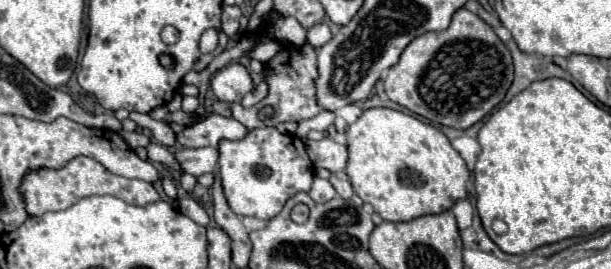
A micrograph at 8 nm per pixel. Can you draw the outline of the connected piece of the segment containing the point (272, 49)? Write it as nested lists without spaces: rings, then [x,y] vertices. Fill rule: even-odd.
[[[270,40],[270,42],[258,42],[252,50],[250,50],[250,58],[260,60],[262,64],[266,64],[268,60],[272,60],[278,52],[282,50],[282,44],[278,40]]]

